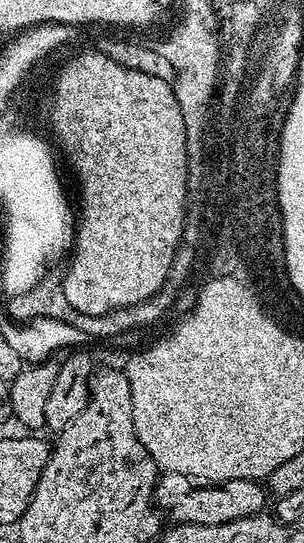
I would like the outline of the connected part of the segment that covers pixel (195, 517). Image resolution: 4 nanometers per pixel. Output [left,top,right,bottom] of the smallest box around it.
[154,472,266,526]

